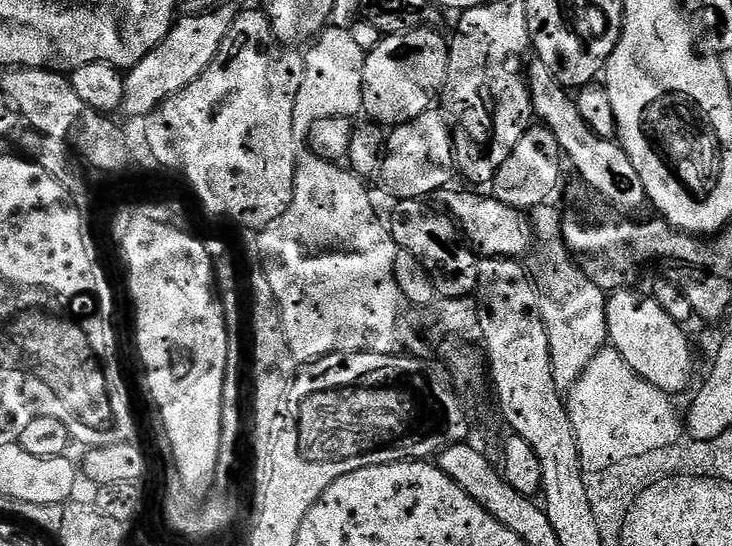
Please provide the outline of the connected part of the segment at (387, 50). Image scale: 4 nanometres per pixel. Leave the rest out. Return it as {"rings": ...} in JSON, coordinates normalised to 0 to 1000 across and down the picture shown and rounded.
{"rings":[[[586,48],[583,51],[568,51],[563,59],[537,59],[534,62],[526,64],[518,77],[516,84],[511,84],[511,92],[501,97],[497,106],[497,126],[495,128],[495,179],[497,181],[497,201],[496,211],[501,214],[504,222],[510,227],[516,227],[520,231],[540,231],[542,227],[557,227],[566,216],[571,216],[571,209],[583,205],[586,198],[592,196],[593,185],[590,183],[602,174],[604,163],[607,159],[607,145],[609,143],[609,128],[612,126],[612,82],[613,75],[607,73],[604,68],[596,60],[597,53],[594,49]]]}

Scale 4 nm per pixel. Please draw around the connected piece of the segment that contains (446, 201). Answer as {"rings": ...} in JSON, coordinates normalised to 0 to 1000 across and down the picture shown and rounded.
{"rings":[[[609,342],[594,353],[594,372],[622,403],[623,416],[628,419],[635,441],[657,471],[710,473],[728,452],[727,407],[720,394],[713,392],[712,383],[697,381],[671,355],[654,359],[650,352],[617,350],[616,342]]]}

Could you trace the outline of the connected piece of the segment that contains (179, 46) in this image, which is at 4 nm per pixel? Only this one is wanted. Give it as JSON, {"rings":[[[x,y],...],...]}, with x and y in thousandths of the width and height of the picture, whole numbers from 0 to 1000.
{"rings":[[[302,5],[299,11],[270,22],[251,26],[236,42],[227,70],[194,114],[173,126],[169,143],[168,211],[201,216],[212,198],[219,198],[238,172],[254,165],[265,143],[270,143],[292,114],[314,48],[322,38],[324,16]]]}

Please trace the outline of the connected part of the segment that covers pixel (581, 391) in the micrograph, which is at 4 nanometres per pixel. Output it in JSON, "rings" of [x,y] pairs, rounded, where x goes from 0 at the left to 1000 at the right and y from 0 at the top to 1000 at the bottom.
{"rings":[[[827,634],[801,670],[801,678],[784,700],[781,709],[775,712],[773,738],[779,773],[784,780],[784,802],[790,810],[790,832],[792,850],[802,864],[822,864],[831,855],[843,853],[858,839],[872,839],[877,832],[885,832],[888,824],[904,824],[911,828],[913,821],[930,811],[929,797],[933,800],[937,791],[936,778],[923,764],[923,747],[918,742],[919,727],[911,718],[891,709],[888,700],[876,692],[844,648],[844,641],[835,634]]]}

